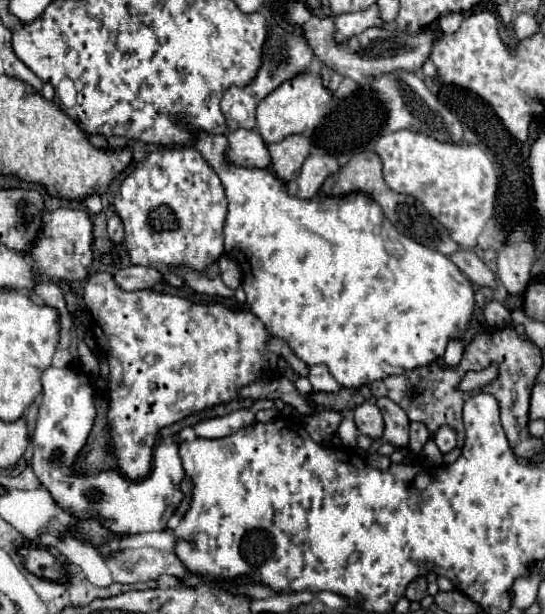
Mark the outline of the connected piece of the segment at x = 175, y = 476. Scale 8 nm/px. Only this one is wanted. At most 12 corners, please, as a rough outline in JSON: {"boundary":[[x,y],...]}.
{"boundary":[[49,367],[31,439],[41,485],[115,535],[163,531],[183,499],[177,445],[137,481],[75,475],[97,415],[89,377]]}

